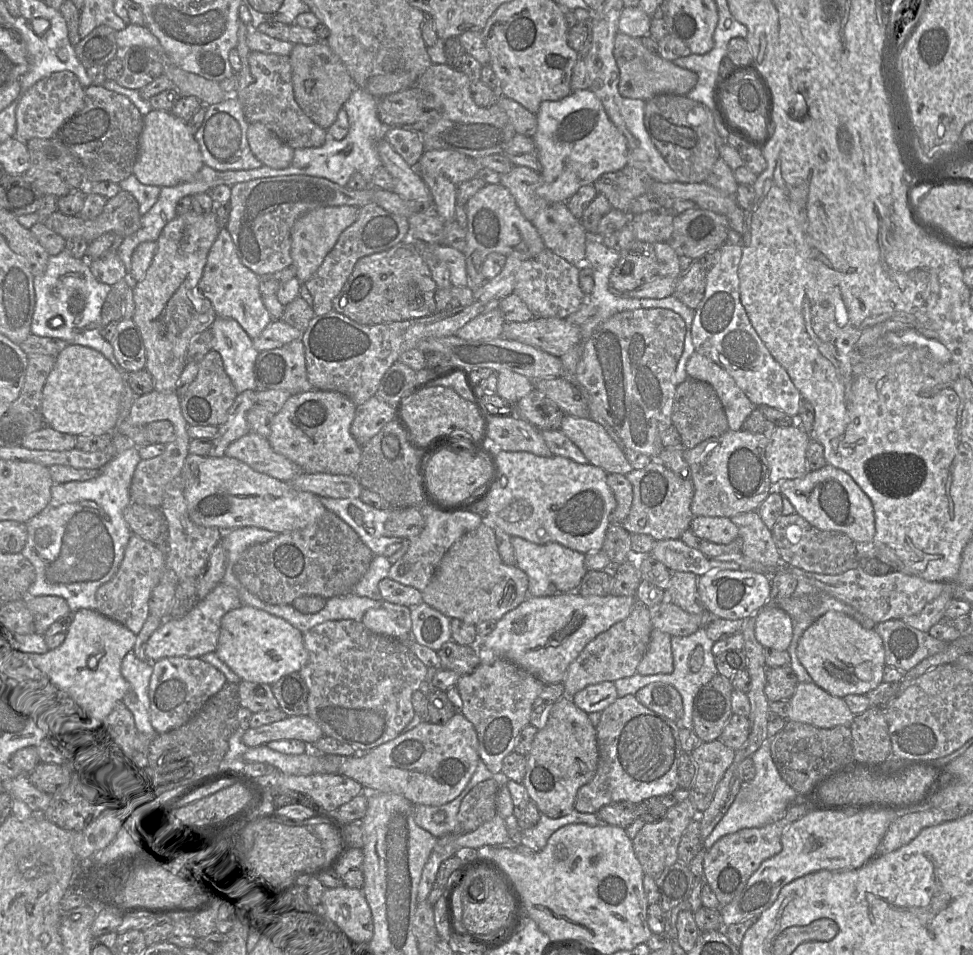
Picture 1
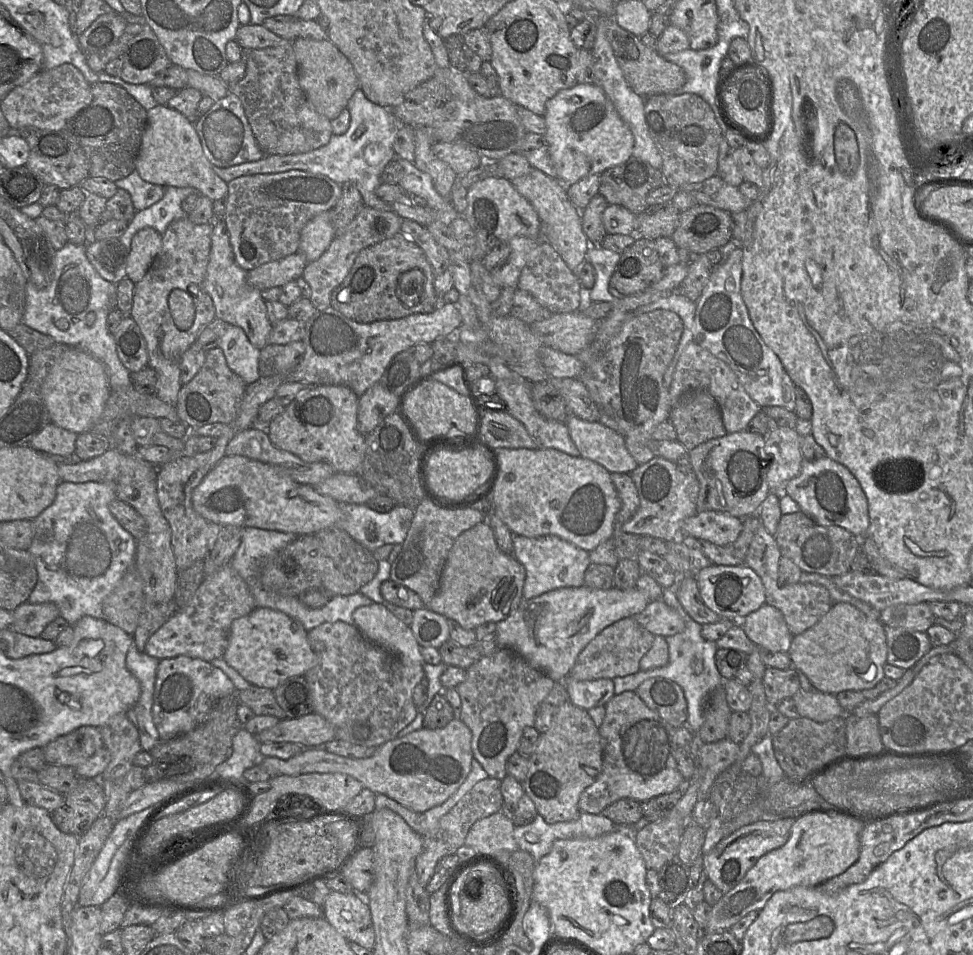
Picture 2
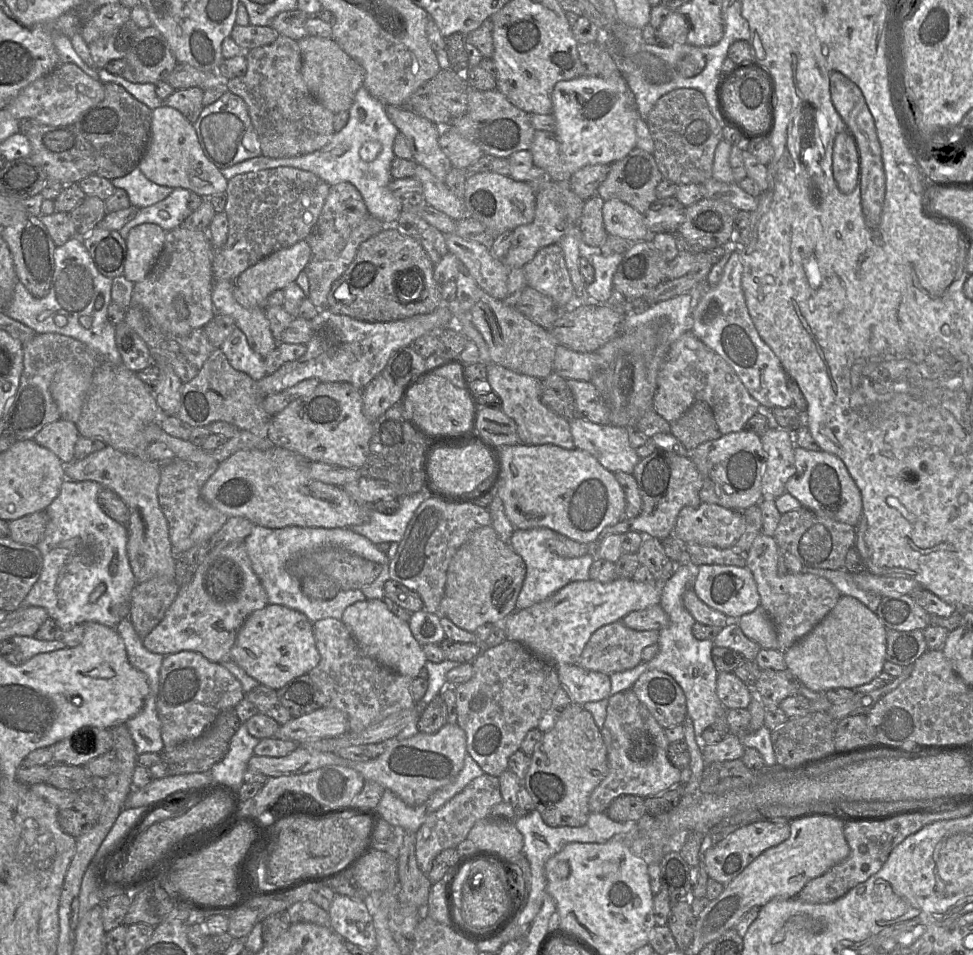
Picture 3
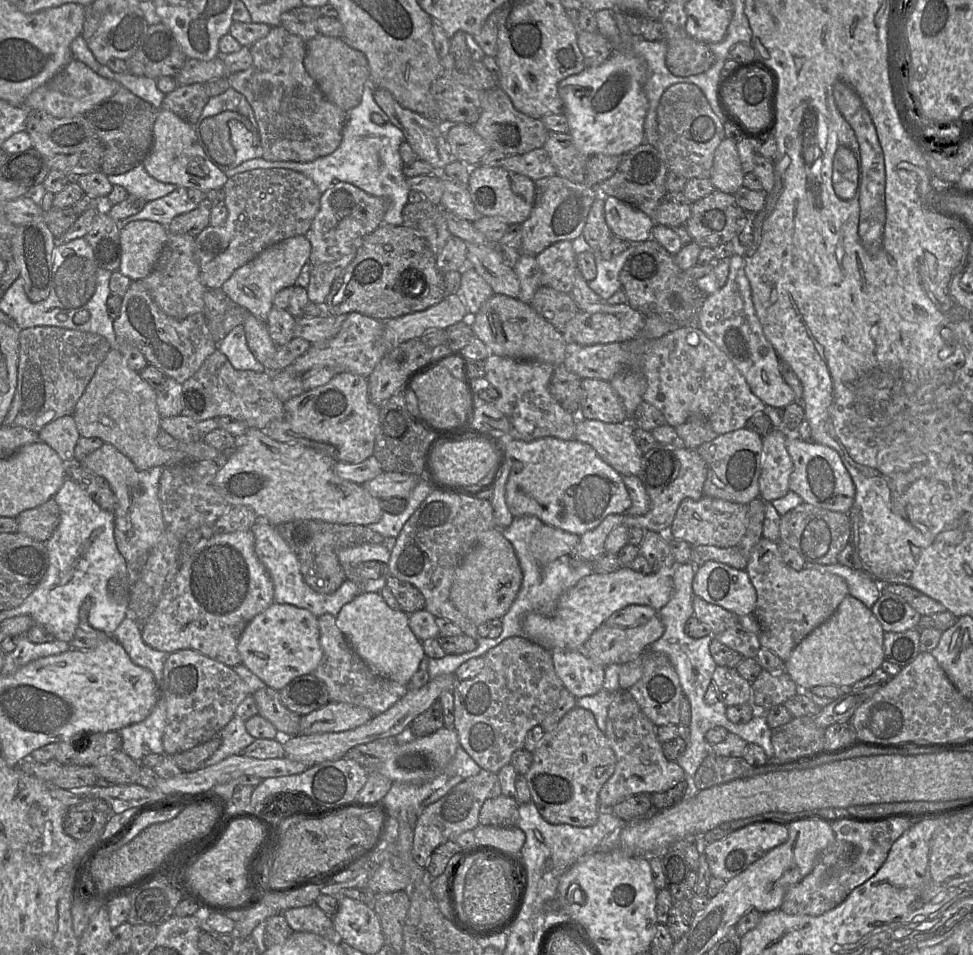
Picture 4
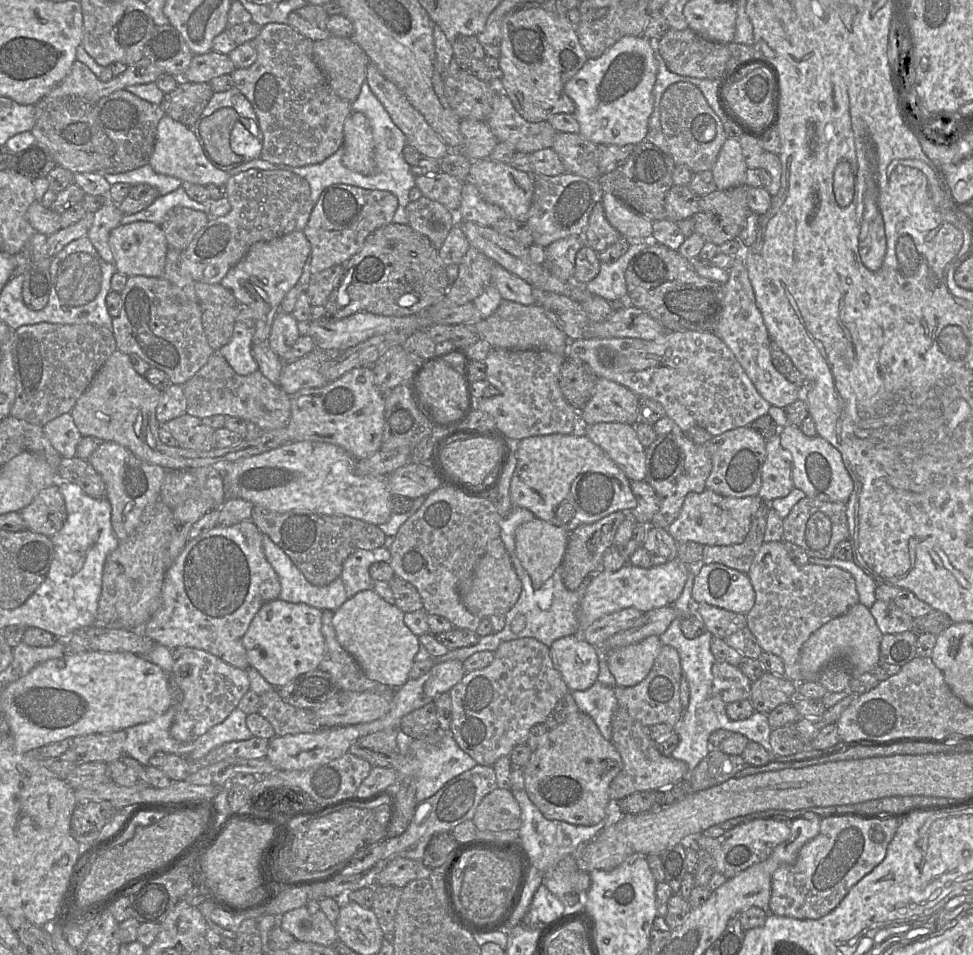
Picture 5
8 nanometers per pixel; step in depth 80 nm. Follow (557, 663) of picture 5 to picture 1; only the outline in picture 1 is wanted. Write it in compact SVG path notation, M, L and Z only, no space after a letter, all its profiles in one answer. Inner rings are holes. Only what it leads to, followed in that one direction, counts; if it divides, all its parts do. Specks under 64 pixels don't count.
M612 681L588 685L571 697L575 705L586 713L602 712L617 698L618 693Z

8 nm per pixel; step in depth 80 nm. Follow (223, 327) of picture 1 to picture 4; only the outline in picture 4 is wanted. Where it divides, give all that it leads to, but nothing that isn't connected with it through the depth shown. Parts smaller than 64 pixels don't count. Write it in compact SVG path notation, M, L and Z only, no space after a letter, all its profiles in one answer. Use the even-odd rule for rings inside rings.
M234 327L218 344L220 350L236 370L252 370L263 373L265 367L257 361L248 348L244 327Z

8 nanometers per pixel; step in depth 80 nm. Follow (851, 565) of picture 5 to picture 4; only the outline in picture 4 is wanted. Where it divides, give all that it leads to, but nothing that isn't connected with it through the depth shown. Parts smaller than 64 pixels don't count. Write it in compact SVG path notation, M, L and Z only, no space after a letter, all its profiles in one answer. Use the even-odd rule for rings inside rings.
M806 563L805 568L842 577L848 585L849 595L860 600L869 609L882 595L880 584L860 569L850 568L840 563L833 565Z

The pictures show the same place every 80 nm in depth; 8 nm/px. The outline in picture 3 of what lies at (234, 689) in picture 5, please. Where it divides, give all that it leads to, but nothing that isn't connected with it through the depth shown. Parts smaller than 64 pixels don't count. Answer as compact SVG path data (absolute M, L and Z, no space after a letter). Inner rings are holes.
M181 651L164 656L160 668L157 695L157 711L162 723L161 737L164 749L172 749L181 743L200 737L220 713L235 708L243 698L245 698L245 693L241 683L221 664L211 662L201 654L192 651Z

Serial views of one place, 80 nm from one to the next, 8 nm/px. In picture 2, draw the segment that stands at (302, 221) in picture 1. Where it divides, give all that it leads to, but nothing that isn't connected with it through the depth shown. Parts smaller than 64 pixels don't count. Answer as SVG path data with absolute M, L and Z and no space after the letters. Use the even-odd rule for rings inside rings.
M323 212L302 228L299 249L308 263L317 260L330 246L336 236L336 230L331 220L331 212Z

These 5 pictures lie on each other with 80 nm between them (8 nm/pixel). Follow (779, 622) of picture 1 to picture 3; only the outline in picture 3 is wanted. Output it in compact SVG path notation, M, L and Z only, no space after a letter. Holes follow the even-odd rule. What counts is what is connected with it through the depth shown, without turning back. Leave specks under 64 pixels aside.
M762 606L739 618L739 627L746 637L758 643L762 649L778 648L774 625Z

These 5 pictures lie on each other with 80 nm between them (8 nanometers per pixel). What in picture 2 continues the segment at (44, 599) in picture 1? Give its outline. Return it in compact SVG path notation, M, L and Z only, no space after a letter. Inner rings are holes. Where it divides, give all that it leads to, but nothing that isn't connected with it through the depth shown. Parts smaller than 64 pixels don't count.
M25 602L13 611L13 621L8 629L30 637L40 637L46 626L59 615L54 603Z

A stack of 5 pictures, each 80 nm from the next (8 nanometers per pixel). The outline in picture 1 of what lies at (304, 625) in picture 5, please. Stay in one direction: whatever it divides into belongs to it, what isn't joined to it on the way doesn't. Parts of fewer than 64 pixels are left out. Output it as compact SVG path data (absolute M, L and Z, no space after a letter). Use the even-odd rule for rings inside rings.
M249 605L223 616L215 653L242 681L268 685L290 673L299 673L308 662L302 632L286 620Z

